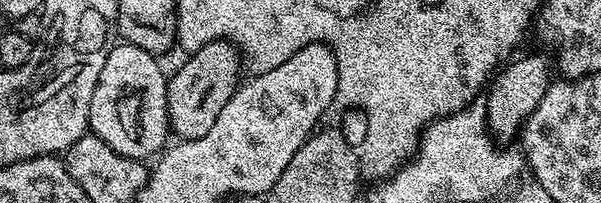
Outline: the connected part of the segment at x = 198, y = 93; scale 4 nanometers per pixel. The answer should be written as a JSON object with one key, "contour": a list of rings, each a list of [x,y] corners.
{"contour":[[[214,40],[205,46],[201,46],[201,50],[197,50],[186,57],[187,61],[176,70],[170,73],[167,81],[167,118],[169,128],[172,133],[175,132],[180,141],[196,140],[202,138],[213,126],[213,122],[217,122],[217,118],[224,108],[225,102],[229,102],[229,98],[233,98],[236,88],[241,83],[239,77],[239,64],[241,68],[241,57],[232,45],[226,40]]]}

